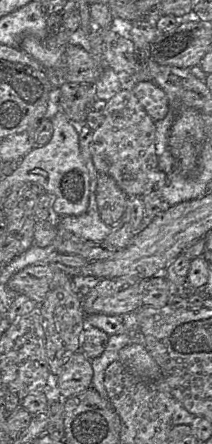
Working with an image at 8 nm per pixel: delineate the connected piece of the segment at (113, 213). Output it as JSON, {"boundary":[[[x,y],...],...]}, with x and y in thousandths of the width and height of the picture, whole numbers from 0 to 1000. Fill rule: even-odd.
{"boundary":[[[462,392],[453,459],[476,495],[514,511],[542,509],[594,468],[594,437],[514,394]]]}

